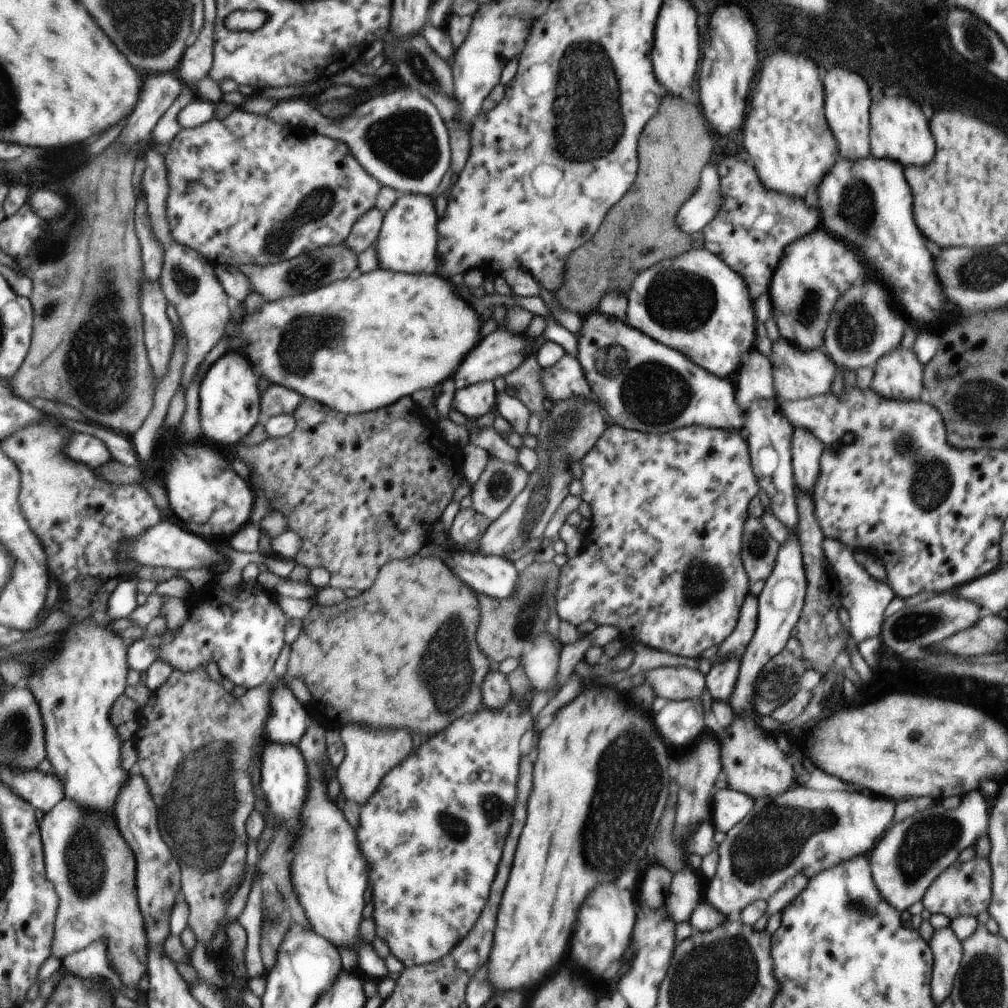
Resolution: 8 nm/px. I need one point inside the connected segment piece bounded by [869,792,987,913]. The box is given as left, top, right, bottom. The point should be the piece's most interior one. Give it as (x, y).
(906, 860)

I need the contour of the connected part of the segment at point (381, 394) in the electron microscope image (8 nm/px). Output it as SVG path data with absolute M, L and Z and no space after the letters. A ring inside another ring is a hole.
M378 266L370 272L356 273L354 276L338 280L313 292L295 296L295 298L287 298L287 300L281 300L281 302L269 302L261 312L251 314L251 316L245 318L245 324L243 324L241 332L235 338L241 338L241 342L245 344L241 350L245 350L251 356L251 362L255 366L261 366L263 374L271 382L293 388L293 390L301 392L305 398L318 400L321 404L326 404L346 415L358 415L359 413L389 407L390 404L397 402L399 398L409 397L409 394L415 392L415 390L421 390L421 388L432 389L435 385L441 385L455 372L455 368L461 364L465 354L477 344L477 314L471 310L471 306L467 302L465 304L463 302L465 300L459 298L453 292L451 284L441 280L435 274L393 272Z

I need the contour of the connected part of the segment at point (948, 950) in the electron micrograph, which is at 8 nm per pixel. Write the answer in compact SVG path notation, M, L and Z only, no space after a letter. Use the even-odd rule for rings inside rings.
M947 925L932 932L930 948L933 952L930 992L934 1003L940 1004L945 996L949 996L954 976L961 966L962 943Z

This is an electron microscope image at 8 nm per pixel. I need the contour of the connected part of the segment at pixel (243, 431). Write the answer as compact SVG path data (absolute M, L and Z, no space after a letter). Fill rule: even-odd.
M229 352L221 358L209 374L203 376L199 390L199 422L201 436L213 440L221 446L233 446L241 442L255 424L263 420L262 398L259 390L259 376L255 374L253 364L243 352Z

